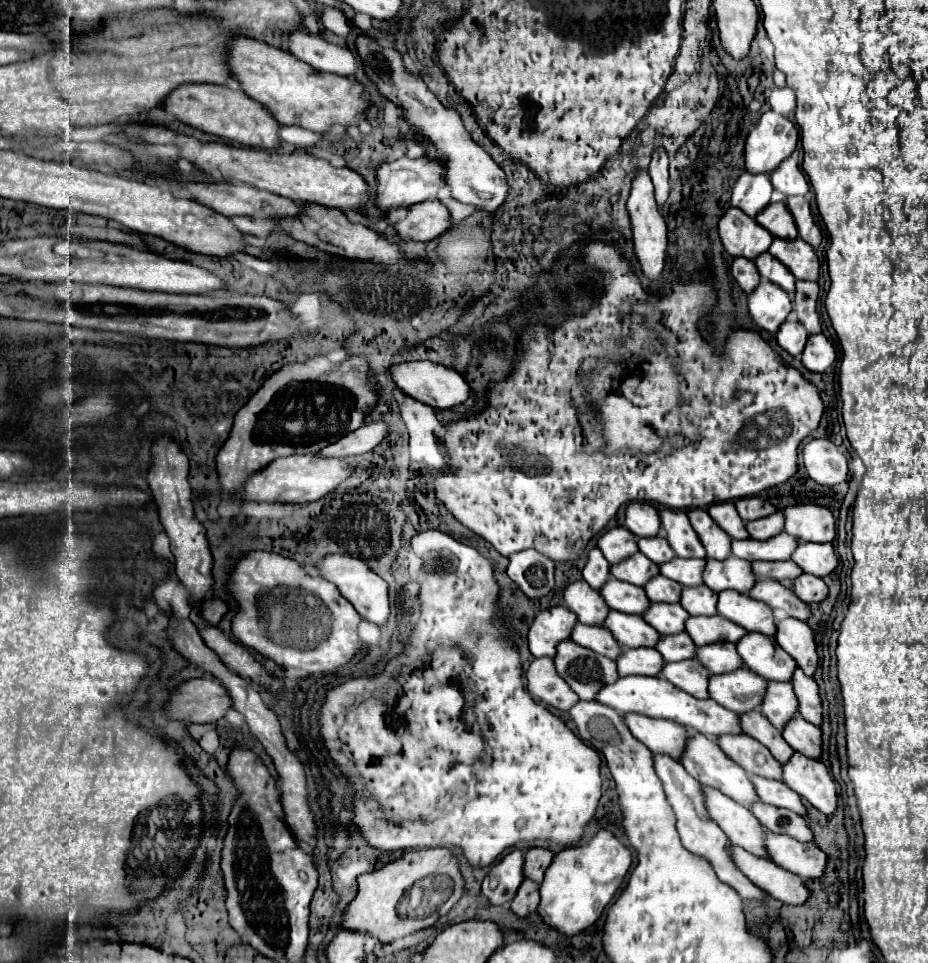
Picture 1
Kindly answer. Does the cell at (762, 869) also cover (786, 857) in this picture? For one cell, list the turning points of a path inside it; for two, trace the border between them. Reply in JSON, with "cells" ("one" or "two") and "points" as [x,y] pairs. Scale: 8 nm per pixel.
{"cells":"two","points":[[770,859],[778,864],[778,866],[788,870],[788,872],[797,874],[805,881]]}

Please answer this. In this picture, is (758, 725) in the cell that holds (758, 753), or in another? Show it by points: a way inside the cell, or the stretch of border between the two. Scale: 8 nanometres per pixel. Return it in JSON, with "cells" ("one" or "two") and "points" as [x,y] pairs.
{"cells":"two","points":[[743,733],[765,744],[770,749],[772,756],[783,765]]}

